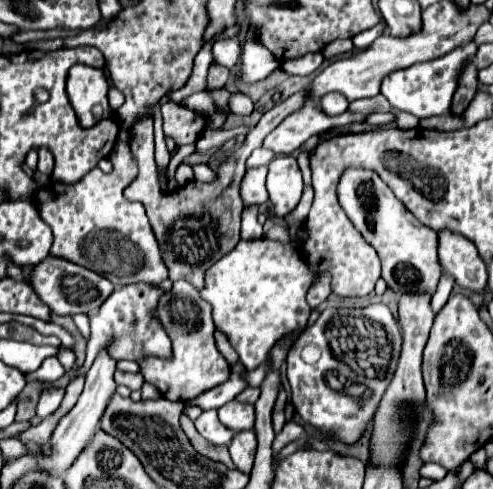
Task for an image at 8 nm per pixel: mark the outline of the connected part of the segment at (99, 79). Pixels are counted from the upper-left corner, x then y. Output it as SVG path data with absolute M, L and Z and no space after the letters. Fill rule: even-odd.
M75 64L67 74L67 96L81 126L91 128L103 118L113 116L113 110L107 102L109 82L101 68Z

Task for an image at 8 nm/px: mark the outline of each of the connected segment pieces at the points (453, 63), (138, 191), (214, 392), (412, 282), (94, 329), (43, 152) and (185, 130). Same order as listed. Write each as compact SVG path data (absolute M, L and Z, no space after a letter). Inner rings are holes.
M471 40L463 46L457 46L453 52L449 52L441 58L413 64L411 68L405 68L405 70L395 70L383 78L381 94L389 100L389 104L393 108L409 112L417 118L449 114L449 100L453 98L453 92L457 90L457 80L459 80L463 68L467 66L467 62L471 62L471 58L475 58L475 54L477 54L477 44Z
M303 88L301 92L275 104L271 110L263 114L259 124L249 132L243 146L233 150L223 162L219 162L215 170L217 176L213 182L191 180L185 186L179 186L175 192L163 192L157 184L153 120L145 118L133 126L131 152L139 164L139 176L125 188L123 194L127 200L137 200L145 206L153 234L157 236L163 262L169 270L169 280L173 282L187 280L201 290L205 286L205 280L203 280L205 272L237 246L241 212L243 212L239 182L241 182L241 176L245 174L245 160L255 148L263 144L265 136L271 130L275 130L291 112L301 108L307 100L309 100L309 88Z
M235 364L231 368L231 378L225 383L207 390L207 392L201 392L199 396L191 398L191 400L185 400L183 404L185 406L199 406L201 410L211 410L211 408L221 408L223 404L233 400L239 392L243 392L247 388L245 380L241 378L241 366Z
M347 168L341 174L341 180L337 184L337 200L353 226L363 234L363 238L377 250L381 264L383 264L383 278L387 286L391 286L395 292L429 292L433 294L437 288L437 280L441 276L441 266L437 260L437 232L421 224L391 192L391 188L379 178L377 172L373 170L363 170L363 168Z
M129 284L115 288L109 300L91 314L91 336L87 344L87 360L83 366L95 360L97 350L107 348L115 360L141 360L143 356L169 356L171 344L169 336L161 328L161 322L153 318L153 308L157 308L157 300L163 290L149 284Z
M40 148L38 151L37 169L46 175L51 175L53 172L53 154L47 148Z
M163 102L161 116L163 116L163 134L173 138L175 144L195 142L205 128L205 118L201 114L191 112L175 102Z

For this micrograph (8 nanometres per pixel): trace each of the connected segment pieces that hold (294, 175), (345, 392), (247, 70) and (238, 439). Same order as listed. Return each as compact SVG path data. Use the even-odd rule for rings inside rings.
M291 155L277 156L269 164L267 194L277 216L285 218L299 204L304 182L297 160Z
M369 304L367 308L345 310L345 308L327 308L321 312L315 324L311 324L289 348L285 358L287 362L287 380L291 386L293 408L301 414L305 422L319 428L323 434L331 434L345 444L353 444L363 434L365 426L371 422L387 386L393 378L401 352L401 330L393 314L385 304ZM315 344L319 348L319 358L315 362L303 360L303 350Z
M245 38L243 54L241 54L241 68L235 72L233 82L253 84L267 78L277 68L279 68L279 60L271 56L271 52L263 44L259 46L255 38Z
M243 430L237 432L229 444L229 452L233 458L233 464L241 472L251 472L253 468L253 452L257 450L257 434L255 430Z

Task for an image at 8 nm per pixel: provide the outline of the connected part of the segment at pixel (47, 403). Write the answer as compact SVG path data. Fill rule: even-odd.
M61 388L59 390L45 390L41 394L41 398L39 398L39 404L37 404L37 416L45 418L45 416L53 414L59 408L59 404L61 404L63 392L65 390L61 390Z

